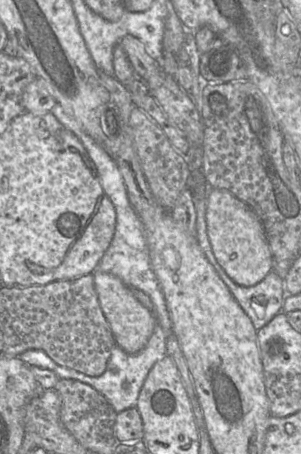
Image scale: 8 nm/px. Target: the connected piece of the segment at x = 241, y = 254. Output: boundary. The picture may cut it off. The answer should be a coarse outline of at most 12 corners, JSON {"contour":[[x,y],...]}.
{"contour":[[211,187],[206,224],[227,275],[250,287],[274,268],[259,216]]}

